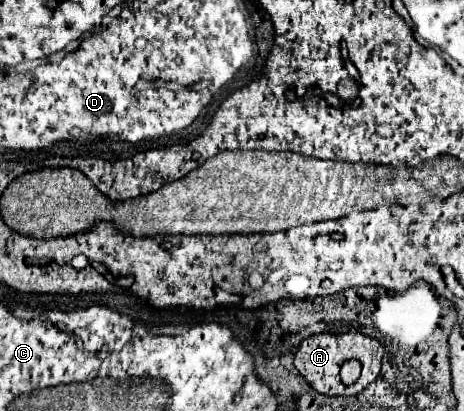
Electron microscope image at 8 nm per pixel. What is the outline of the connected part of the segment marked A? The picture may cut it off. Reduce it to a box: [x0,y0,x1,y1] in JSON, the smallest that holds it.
[294,333,384,395]

